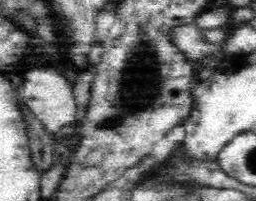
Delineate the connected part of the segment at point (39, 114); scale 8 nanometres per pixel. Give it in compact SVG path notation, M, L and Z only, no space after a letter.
M51 70L47 72L31 72L27 76L27 82L23 84L21 96L25 98L25 104L29 112L43 124L47 132L59 132L67 122L76 118L76 104L73 86L64 76L59 76Z

